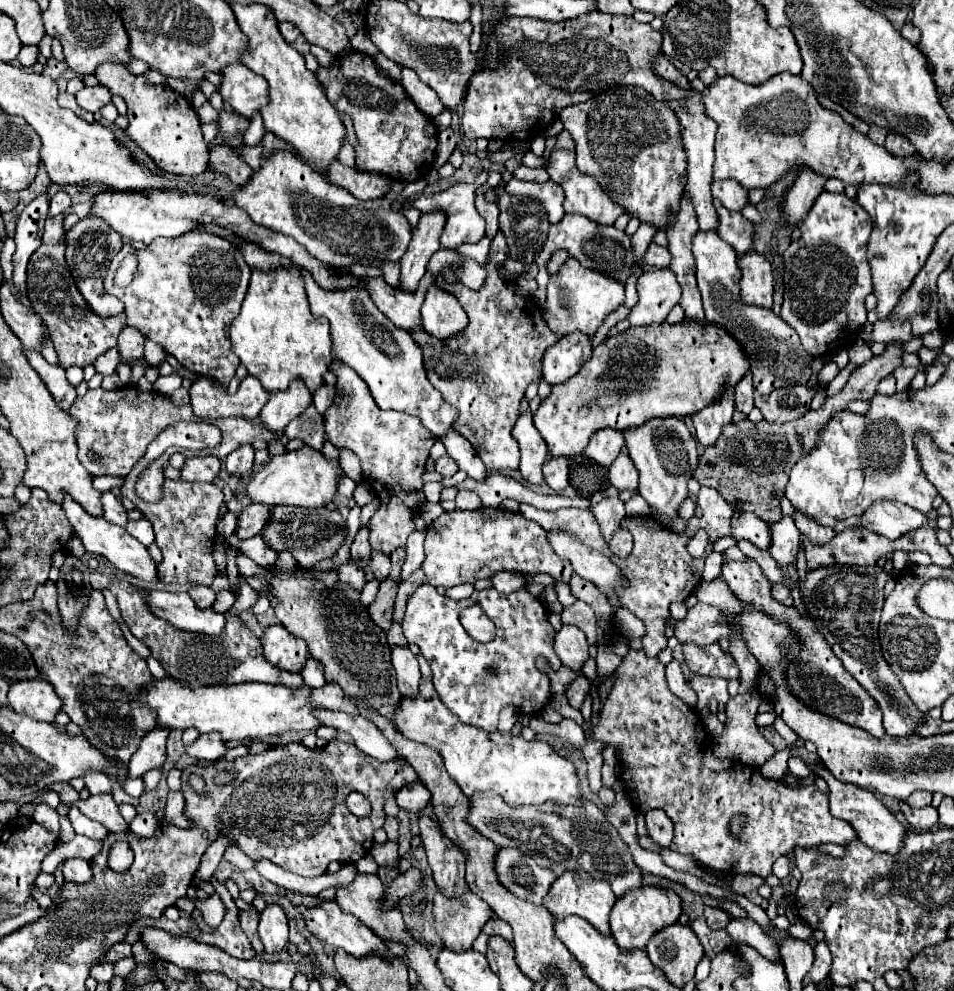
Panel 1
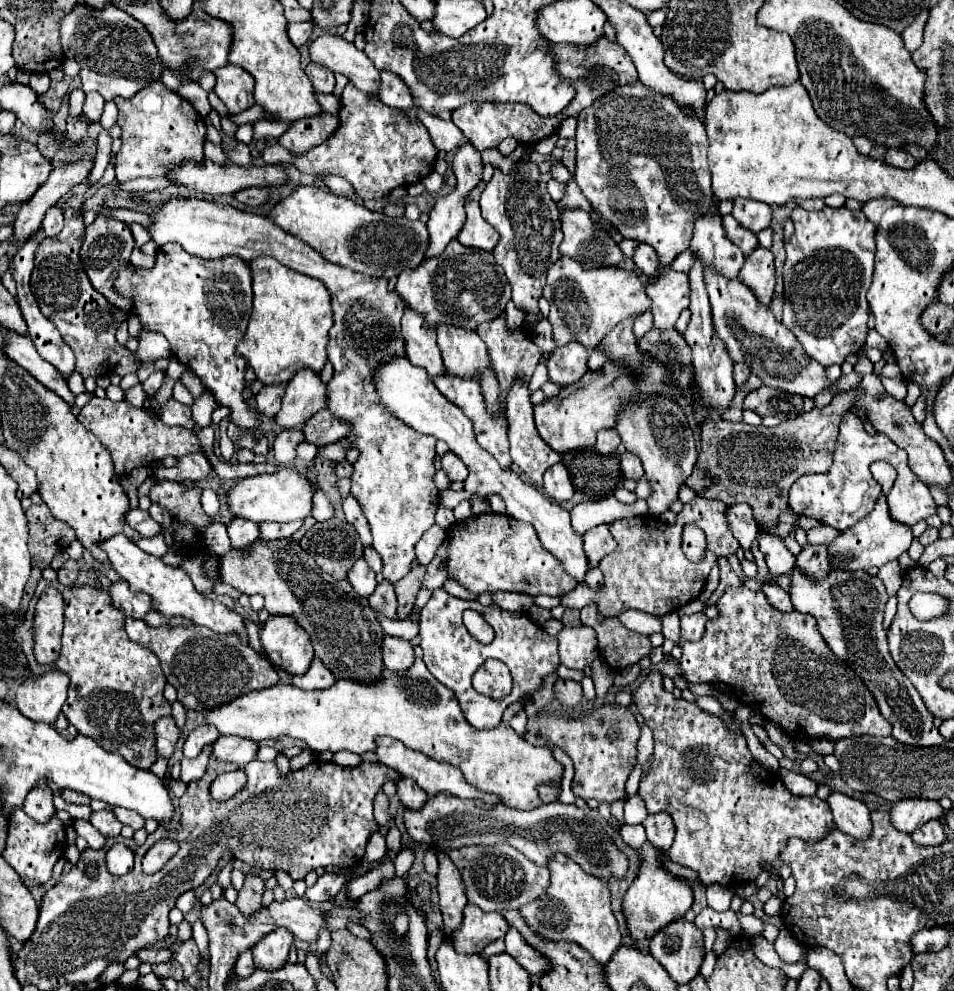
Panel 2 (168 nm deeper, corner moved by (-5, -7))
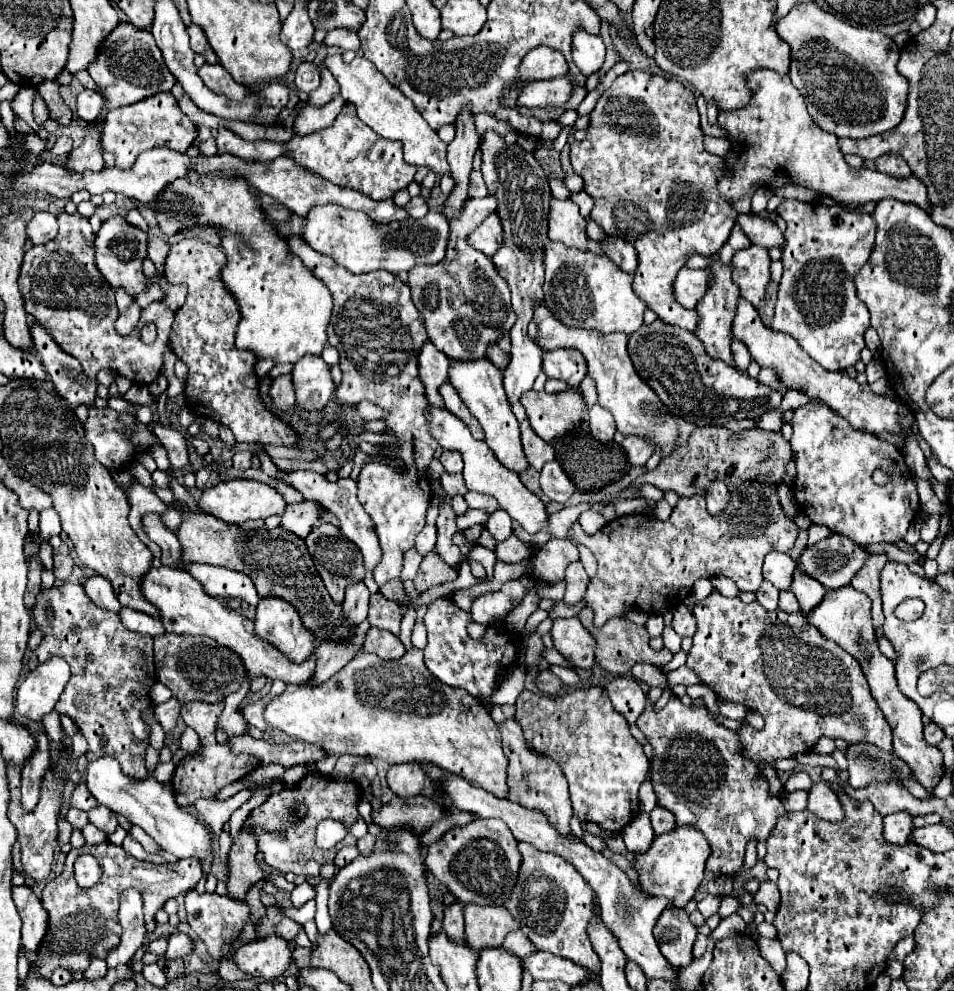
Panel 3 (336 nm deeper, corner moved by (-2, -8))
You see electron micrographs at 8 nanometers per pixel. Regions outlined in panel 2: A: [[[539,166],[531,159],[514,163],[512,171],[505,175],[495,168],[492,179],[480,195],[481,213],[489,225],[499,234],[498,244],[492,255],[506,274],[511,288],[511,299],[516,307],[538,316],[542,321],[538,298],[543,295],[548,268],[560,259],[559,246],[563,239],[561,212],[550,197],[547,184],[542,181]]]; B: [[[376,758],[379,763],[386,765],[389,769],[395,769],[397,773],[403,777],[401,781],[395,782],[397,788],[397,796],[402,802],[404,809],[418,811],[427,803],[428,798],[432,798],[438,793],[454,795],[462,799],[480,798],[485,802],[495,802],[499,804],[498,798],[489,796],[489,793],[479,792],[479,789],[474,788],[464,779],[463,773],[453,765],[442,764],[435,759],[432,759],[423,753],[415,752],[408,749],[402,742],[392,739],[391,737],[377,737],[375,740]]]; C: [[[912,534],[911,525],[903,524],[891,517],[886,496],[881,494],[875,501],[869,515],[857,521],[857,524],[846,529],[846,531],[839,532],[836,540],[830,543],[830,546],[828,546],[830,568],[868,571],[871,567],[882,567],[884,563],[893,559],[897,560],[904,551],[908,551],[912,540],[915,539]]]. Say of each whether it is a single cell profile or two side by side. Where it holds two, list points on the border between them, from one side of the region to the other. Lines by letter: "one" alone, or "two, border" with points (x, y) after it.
A: one
B: two, border (403, 778), (406, 776), (412, 779), (429, 797)
C: one

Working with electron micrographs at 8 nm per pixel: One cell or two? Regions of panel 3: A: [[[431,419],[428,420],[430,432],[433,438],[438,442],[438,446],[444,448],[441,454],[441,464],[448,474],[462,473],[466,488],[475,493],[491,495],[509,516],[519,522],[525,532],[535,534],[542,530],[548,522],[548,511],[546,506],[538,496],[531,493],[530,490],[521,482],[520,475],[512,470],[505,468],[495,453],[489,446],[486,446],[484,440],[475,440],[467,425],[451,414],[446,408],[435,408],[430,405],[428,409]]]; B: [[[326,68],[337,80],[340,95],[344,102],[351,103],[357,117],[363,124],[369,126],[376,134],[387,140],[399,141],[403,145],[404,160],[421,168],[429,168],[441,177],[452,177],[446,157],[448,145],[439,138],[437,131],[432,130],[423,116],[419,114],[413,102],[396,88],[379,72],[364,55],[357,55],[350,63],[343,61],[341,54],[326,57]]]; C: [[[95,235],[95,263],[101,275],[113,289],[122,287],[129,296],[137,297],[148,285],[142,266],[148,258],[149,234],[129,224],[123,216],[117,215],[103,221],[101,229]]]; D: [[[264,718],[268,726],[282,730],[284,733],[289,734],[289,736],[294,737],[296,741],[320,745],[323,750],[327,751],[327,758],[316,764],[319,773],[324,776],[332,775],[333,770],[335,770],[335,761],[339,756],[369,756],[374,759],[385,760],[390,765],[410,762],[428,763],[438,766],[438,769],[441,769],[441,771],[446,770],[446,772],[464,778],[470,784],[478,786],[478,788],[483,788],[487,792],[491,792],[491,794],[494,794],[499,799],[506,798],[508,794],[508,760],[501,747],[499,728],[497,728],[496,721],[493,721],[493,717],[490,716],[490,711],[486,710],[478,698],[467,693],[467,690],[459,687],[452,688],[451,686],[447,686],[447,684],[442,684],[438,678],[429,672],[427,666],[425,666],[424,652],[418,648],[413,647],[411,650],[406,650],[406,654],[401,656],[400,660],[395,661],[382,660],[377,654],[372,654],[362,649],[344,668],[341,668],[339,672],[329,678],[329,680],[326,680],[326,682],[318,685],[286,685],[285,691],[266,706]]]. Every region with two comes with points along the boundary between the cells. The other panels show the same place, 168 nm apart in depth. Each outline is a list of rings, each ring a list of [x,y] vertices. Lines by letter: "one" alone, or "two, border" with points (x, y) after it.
A: two, border (444, 449), (452, 448), (459, 452), (463, 462), (462, 472)
B: one
C: one
D: one

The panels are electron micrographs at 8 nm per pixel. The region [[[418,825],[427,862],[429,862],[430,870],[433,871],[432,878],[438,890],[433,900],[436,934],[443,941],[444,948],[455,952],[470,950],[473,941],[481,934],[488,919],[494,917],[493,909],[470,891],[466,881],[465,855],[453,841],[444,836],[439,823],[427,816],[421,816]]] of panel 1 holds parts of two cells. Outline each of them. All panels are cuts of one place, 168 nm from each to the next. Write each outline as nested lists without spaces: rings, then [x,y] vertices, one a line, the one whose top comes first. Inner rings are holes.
[[[421,816],[418,825],[427,862],[433,871],[432,878],[439,893],[447,898],[459,898],[470,892],[462,850],[444,836],[439,823],[431,818]]]
[[[437,891],[433,914],[434,929],[444,948],[455,952],[472,949],[473,941],[481,934],[488,919],[494,917],[489,904],[471,891],[459,898],[447,898]]]

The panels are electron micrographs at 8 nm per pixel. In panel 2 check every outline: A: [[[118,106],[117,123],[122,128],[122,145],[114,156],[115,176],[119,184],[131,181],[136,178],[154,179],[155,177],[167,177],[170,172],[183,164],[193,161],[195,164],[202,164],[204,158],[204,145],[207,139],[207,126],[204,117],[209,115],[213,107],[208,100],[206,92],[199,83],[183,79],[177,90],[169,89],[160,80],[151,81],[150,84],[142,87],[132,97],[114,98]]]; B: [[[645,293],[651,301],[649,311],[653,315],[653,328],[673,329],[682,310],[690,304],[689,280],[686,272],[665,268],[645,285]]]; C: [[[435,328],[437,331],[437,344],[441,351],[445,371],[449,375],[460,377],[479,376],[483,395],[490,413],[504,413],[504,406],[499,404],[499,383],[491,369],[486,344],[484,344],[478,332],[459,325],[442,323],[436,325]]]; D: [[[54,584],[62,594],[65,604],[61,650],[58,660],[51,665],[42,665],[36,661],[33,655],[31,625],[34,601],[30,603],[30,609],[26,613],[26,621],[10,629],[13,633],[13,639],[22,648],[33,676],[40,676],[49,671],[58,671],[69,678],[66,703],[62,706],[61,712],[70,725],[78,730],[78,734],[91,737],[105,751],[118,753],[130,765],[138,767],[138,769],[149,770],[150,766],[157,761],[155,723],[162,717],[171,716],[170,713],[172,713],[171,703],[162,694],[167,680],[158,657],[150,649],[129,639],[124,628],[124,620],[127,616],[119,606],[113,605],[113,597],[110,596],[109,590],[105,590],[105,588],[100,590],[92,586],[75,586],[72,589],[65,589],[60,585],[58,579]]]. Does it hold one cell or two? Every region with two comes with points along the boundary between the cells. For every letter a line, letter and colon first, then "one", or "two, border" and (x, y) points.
A: two, border (174, 91), (183, 96), (202, 118)
B: one
C: one
D: one

